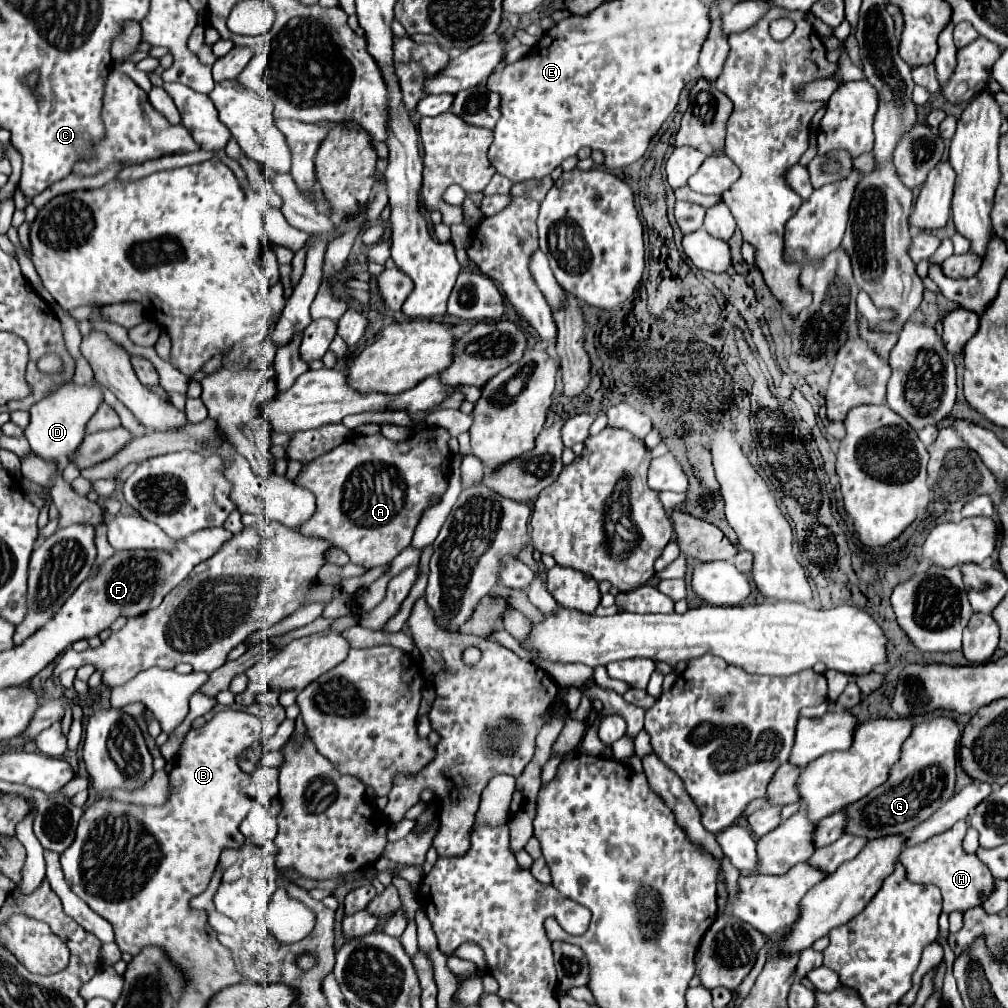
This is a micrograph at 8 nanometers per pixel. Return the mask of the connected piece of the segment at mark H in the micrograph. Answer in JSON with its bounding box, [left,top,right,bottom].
[904,821,994,913]

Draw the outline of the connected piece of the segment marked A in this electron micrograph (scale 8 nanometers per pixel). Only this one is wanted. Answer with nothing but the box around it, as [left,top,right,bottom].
[296,427,450,567]

